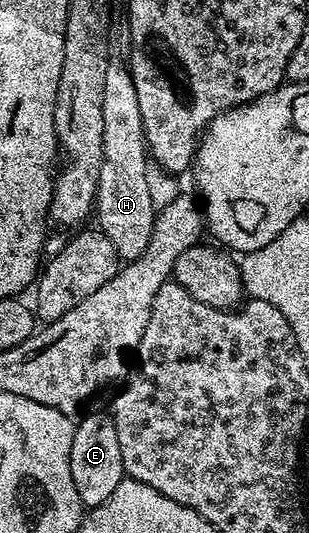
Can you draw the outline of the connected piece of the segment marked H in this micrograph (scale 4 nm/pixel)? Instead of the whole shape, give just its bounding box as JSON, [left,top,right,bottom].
[94,54,156,261]

